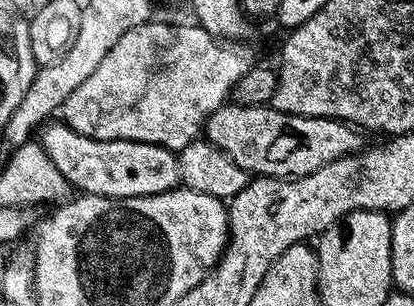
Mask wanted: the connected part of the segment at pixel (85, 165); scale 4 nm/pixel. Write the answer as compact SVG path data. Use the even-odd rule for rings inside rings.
M54 119L41 126L40 144L48 159L56 165L60 174L64 175L64 179L82 195L87 193L101 197L156 195L175 188L180 181L177 156L171 150L152 143L124 139L97 141L80 135L61 120Z

